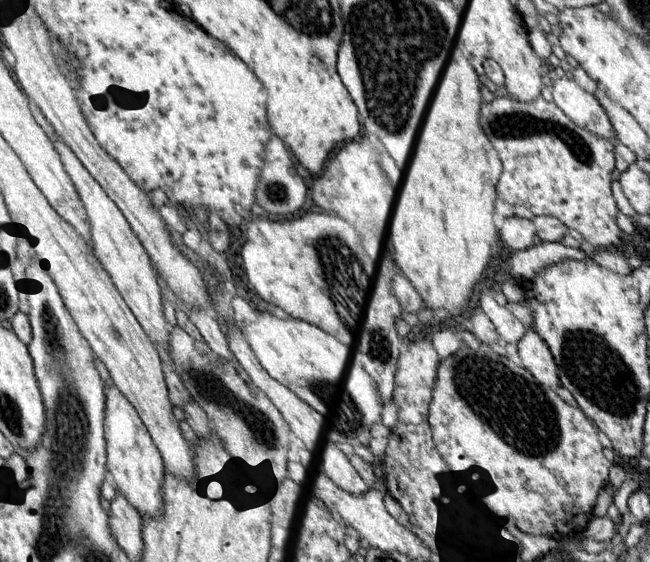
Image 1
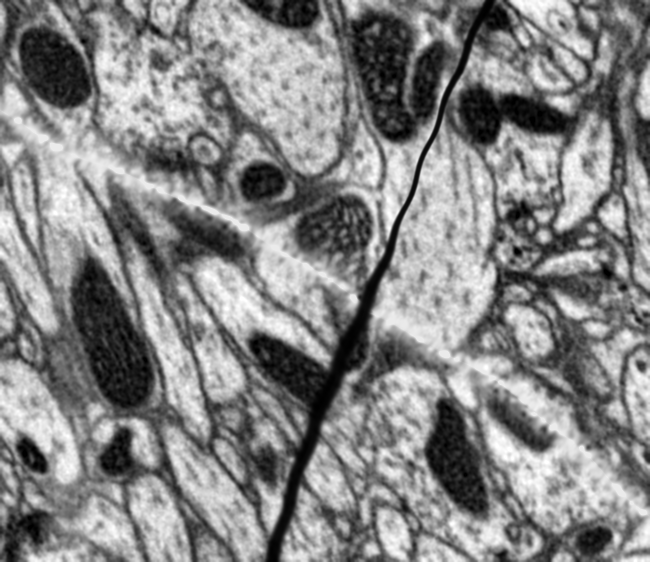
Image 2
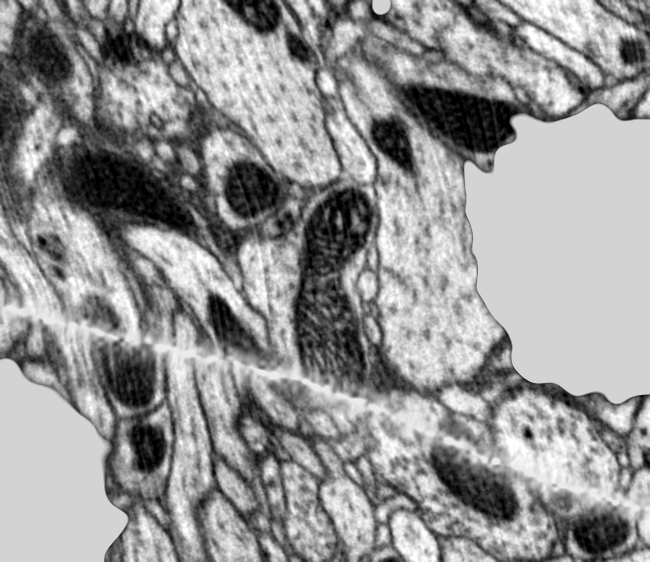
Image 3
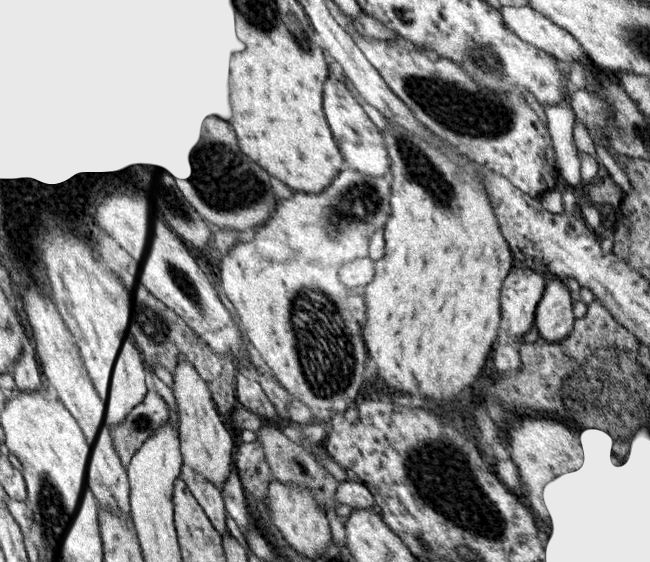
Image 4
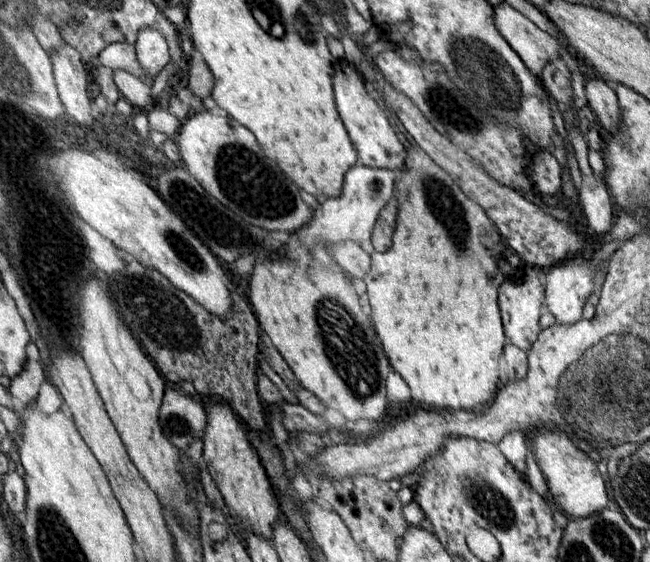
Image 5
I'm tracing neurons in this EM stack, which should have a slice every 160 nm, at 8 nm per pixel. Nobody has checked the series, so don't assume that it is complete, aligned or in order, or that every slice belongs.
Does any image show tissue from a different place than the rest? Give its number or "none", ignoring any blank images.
none

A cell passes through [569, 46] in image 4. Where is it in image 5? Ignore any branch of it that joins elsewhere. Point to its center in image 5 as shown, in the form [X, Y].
[536, 48]

